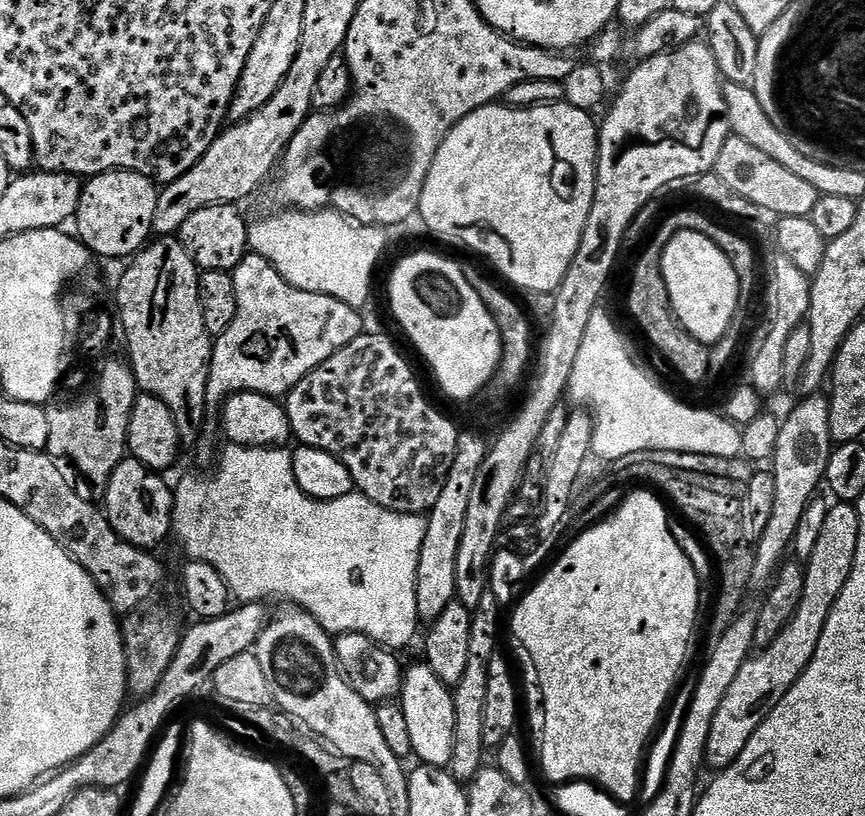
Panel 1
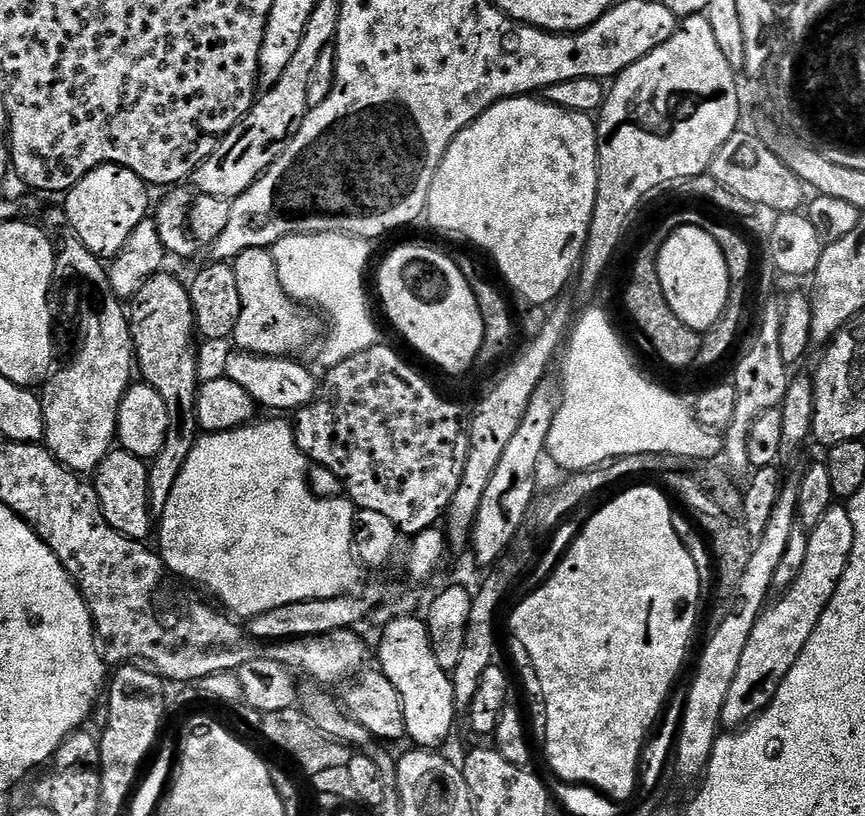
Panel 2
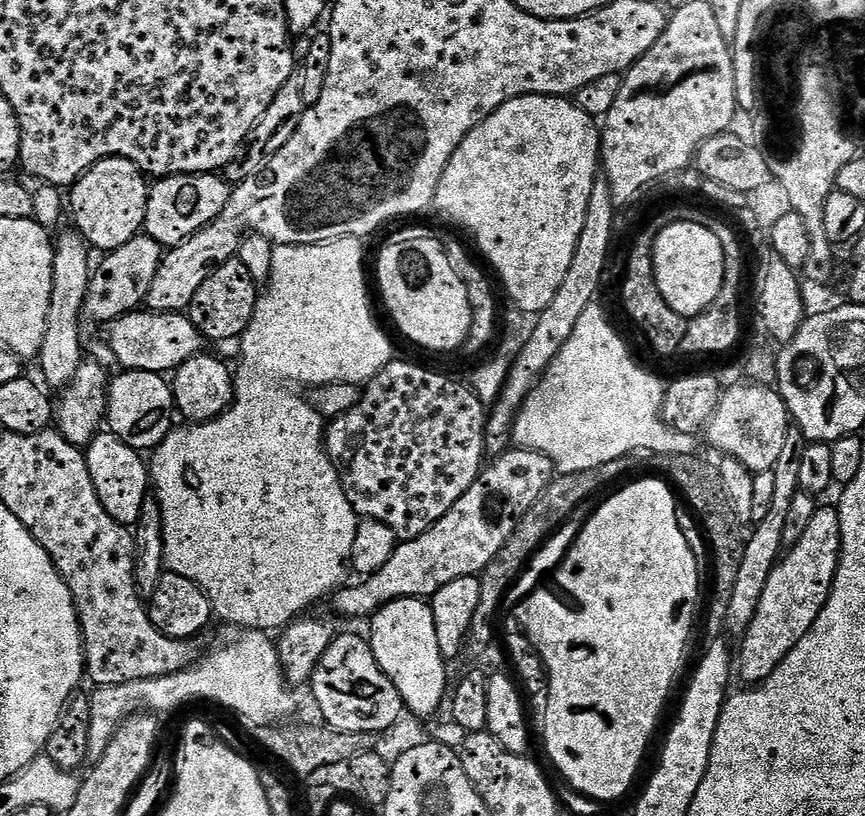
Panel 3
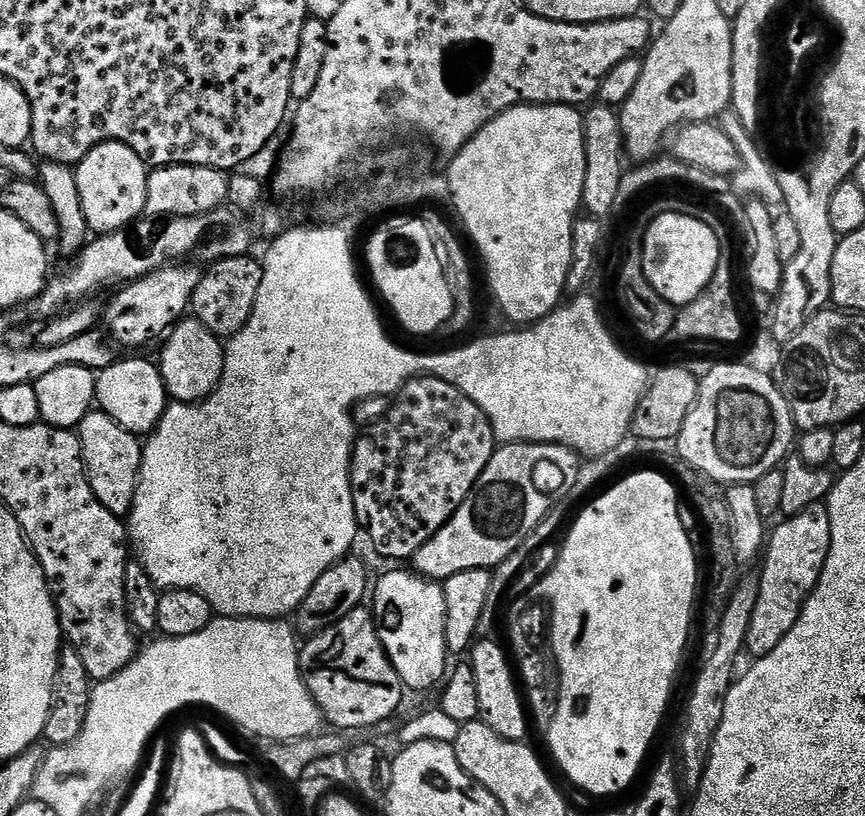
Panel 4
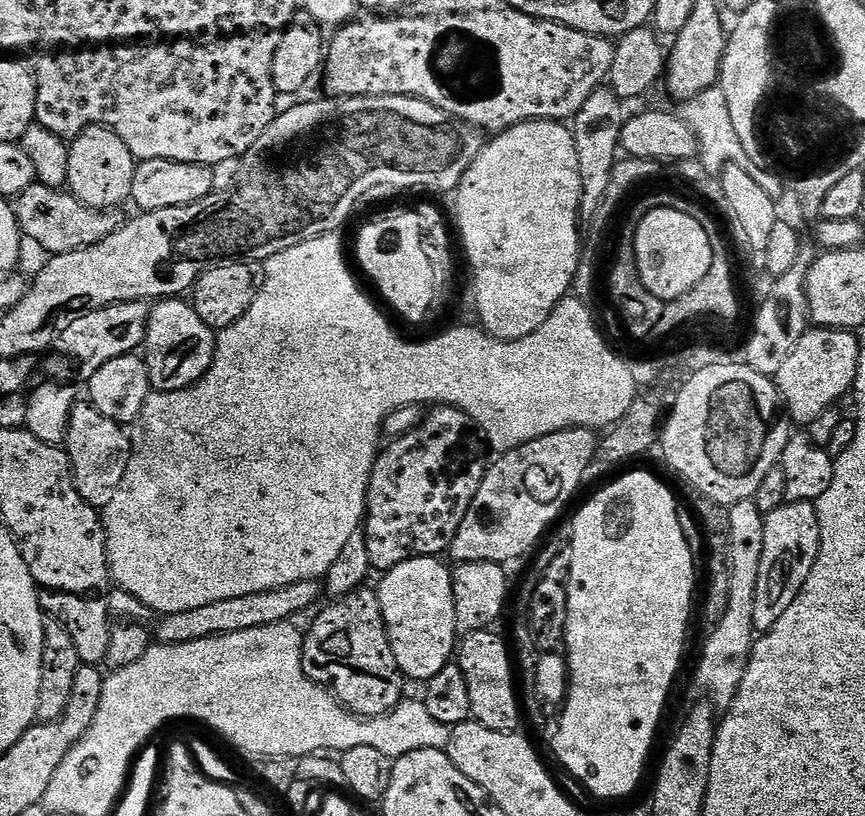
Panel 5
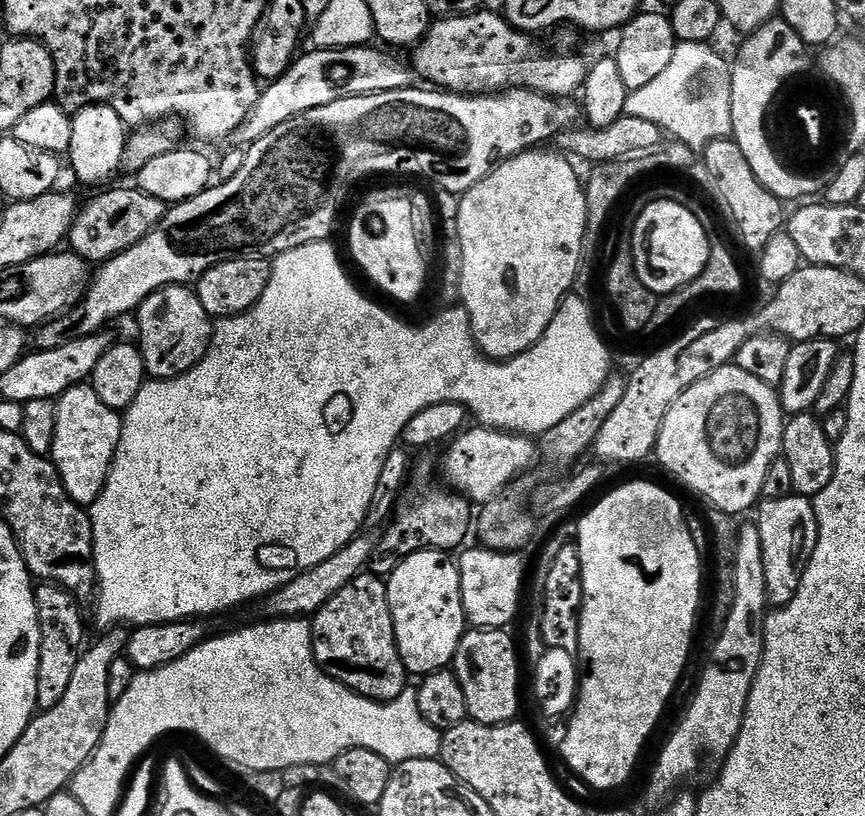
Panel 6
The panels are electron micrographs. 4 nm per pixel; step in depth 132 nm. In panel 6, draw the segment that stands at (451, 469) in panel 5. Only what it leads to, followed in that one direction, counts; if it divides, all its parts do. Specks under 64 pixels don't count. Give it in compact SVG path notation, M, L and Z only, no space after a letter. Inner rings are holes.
M424 460L420 465L418 463L411 469L409 487L403 493L402 499L399 501L398 507L395 509L394 515L387 521L386 527L379 533L378 543L372 549L372 558L368 561L367 571L371 575L387 578L392 575L392 571L400 565L406 558L410 558L410 554L415 552L426 552L435 550L437 552L451 553L452 548L459 549L467 536L474 528L474 508L465 497L461 496L455 490L449 490L443 483L436 484L436 476L438 480L438 472L432 469L432 464L428 460Z

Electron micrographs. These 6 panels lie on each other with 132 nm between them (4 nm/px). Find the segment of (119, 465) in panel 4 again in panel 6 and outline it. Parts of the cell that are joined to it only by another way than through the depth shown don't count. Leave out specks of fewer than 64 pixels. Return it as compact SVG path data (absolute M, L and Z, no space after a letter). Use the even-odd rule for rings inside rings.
M87 383L75 384L55 401L56 425L50 459L62 478L62 486L77 506L90 506L108 485L108 475L118 450L124 425L121 413L106 406Z

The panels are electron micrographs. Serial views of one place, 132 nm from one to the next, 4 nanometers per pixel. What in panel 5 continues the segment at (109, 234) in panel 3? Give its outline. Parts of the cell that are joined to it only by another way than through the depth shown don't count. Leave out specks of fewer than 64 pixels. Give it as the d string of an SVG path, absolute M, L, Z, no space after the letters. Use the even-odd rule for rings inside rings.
M95 124L87 128L77 140L71 141L68 157L70 174L66 185L67 191L77 196L83 204L91 208L116 210L123 200L132 195L132 183L138 161L130 154L126 142L114 134L114 130Z

